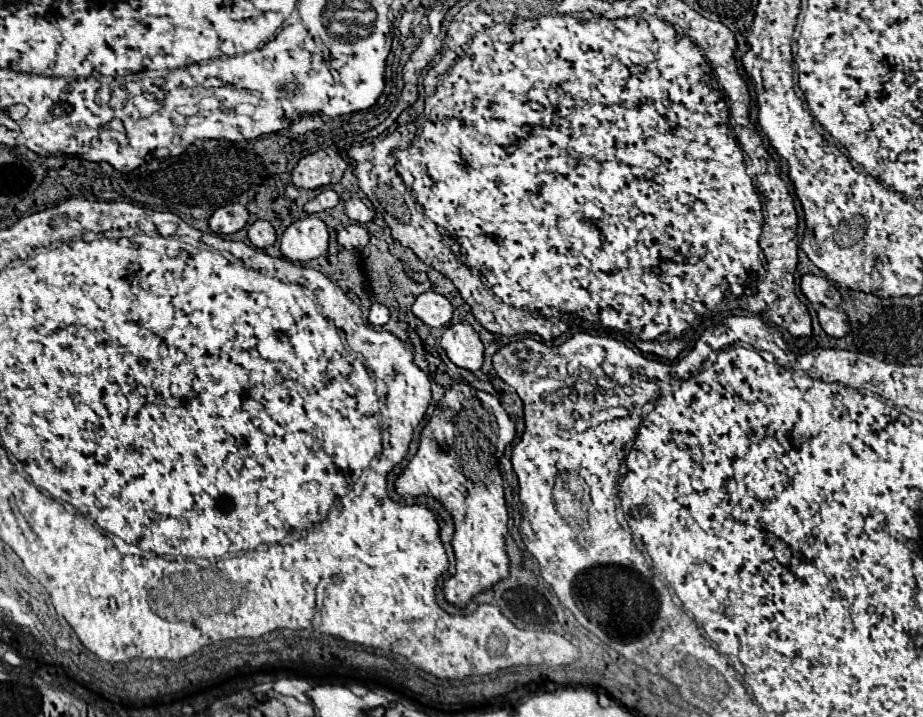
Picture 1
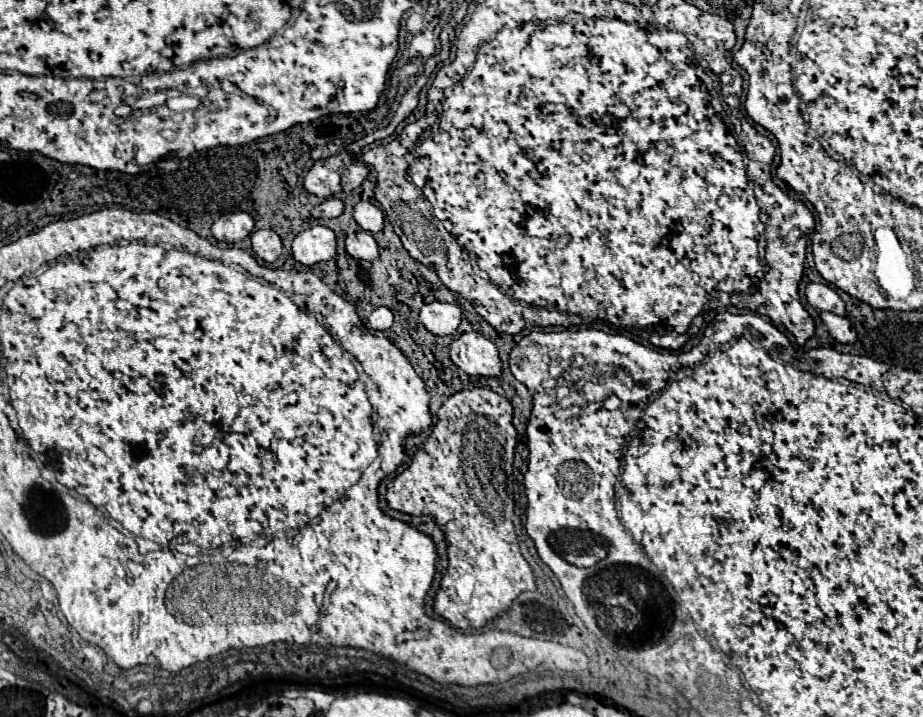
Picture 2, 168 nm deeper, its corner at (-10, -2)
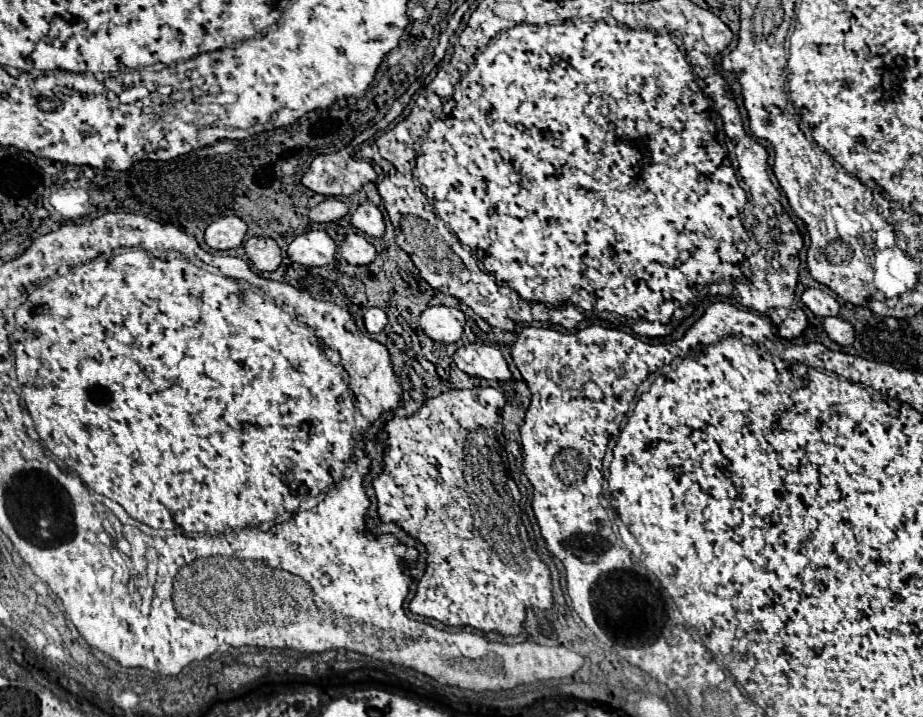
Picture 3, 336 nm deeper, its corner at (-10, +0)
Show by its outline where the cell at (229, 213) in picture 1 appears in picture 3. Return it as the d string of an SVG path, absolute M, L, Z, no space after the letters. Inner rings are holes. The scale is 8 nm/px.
M225 216L211 222L205 230L205 242L211 250L237 248L247 232L247 224L237 216Z

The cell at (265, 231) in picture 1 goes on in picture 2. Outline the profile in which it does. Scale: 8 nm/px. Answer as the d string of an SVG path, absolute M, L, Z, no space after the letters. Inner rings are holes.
M255 230L251 234L251 242L253 242L255 254L265 262L275 262L281 256L283 244L273 230Z

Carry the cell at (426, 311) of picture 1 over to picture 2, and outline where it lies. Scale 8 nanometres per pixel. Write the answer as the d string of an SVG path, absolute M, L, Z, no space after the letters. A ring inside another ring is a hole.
M431 302L421 308L419 320L423 326L437 334L437 336L447 336L453 334L459 328L461 322L461 308L457 304L447 304L447 302Z

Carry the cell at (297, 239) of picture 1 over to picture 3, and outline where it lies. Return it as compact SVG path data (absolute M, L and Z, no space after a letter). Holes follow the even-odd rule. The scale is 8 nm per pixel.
M311 230L307 234L301 234L287 248L287 256L293 262L309 268L331 264L335 258L335 252L337 252L337 246L325 230Z

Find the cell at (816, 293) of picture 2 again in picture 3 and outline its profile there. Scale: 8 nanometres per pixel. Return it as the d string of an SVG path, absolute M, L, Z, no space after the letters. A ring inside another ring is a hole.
M809 288L803 292L801 296L803 304L819 318L825 318L825 316L839 316L839 304L837 300L825 292L825 290L819 290L819 288Z

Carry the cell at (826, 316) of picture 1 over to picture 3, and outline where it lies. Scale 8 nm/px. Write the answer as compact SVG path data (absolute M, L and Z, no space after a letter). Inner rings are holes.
M823 318L823 328L829 334L829 338L833 342L837 342L839 346L849 346L853 344L855 338L855 330L849 322L845 322L843 318Z

